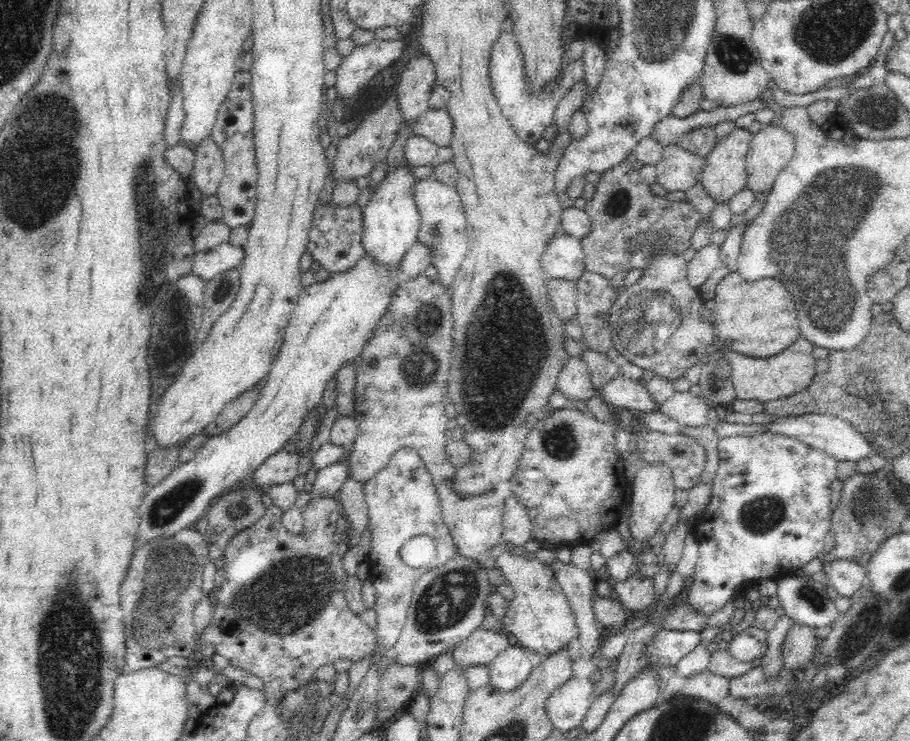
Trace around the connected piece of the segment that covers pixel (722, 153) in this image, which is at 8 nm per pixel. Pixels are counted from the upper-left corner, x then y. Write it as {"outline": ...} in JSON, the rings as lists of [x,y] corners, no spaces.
{"outline":[[[736,127],[718,139],[703,158],[705,166],[699,182],[717,202],[727,203],[745,187],[745,157],[753,135],[749,129]]]}

